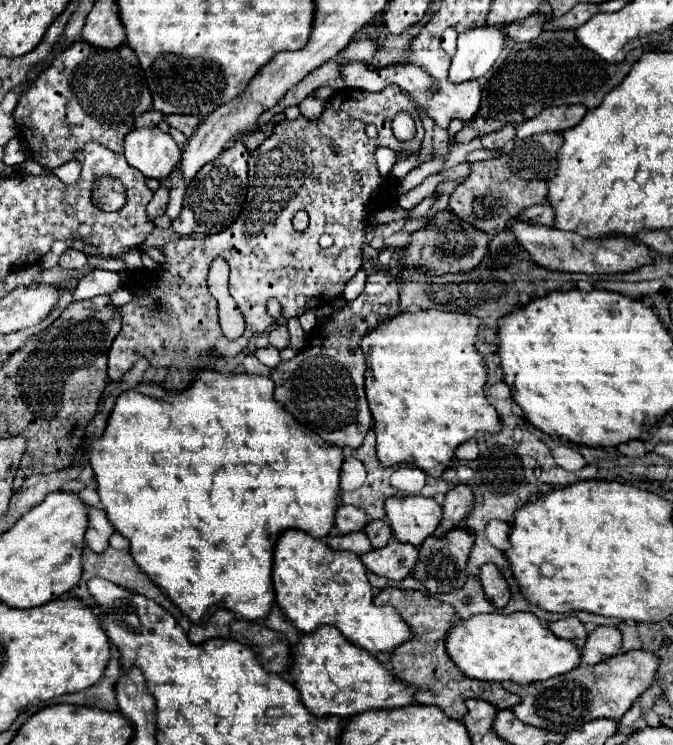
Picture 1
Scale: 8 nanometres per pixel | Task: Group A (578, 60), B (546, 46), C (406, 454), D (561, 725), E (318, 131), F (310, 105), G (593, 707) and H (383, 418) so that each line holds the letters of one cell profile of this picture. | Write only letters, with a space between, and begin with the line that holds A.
A B
C H
D G
E
F

